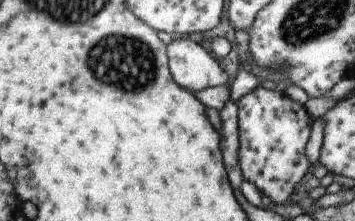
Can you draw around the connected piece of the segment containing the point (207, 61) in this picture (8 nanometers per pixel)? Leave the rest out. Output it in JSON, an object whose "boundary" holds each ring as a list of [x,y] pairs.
{"boundary":[[[189,38],[171,39],[165,52],[170,75],[193,95],[203,88],[227,85],[227,73],[199,43]]]}

